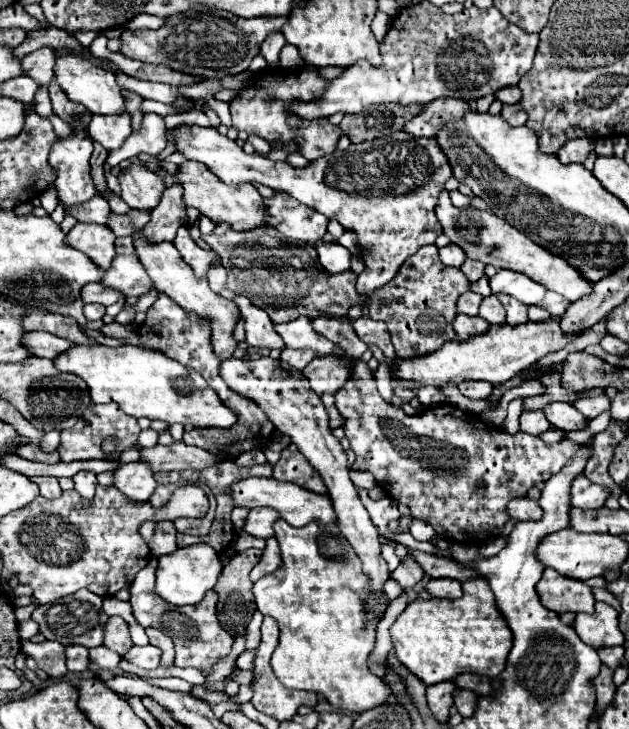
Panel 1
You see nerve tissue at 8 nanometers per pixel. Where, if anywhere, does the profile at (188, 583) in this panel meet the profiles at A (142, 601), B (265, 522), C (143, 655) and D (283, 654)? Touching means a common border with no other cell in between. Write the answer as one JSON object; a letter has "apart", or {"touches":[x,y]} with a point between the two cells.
{"A":{"touches":[167,600]},"B":"apart","C":"apart","D":"apart"}

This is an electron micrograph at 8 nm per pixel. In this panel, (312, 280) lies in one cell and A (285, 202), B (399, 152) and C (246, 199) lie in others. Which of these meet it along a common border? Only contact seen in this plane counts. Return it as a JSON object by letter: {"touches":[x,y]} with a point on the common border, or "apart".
{"A":{"touches":[286,236]},"B":{"touches":[355,287]},"C":{"touches":[245,231]}}

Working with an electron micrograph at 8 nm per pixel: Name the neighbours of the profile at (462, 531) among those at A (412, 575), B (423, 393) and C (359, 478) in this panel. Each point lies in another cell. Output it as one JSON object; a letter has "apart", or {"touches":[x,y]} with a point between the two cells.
{"A":"apart","B":{"touches":[436,404]},"C":{"touches":[367,472]}}

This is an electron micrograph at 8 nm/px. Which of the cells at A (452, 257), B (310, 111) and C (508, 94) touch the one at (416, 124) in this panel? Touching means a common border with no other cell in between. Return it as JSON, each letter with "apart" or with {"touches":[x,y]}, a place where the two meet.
{"A":"apart","B":{"touches":[451,98]},"C":"apart"}

